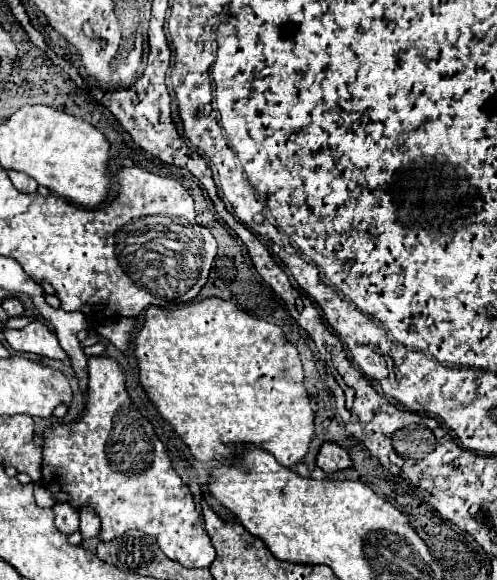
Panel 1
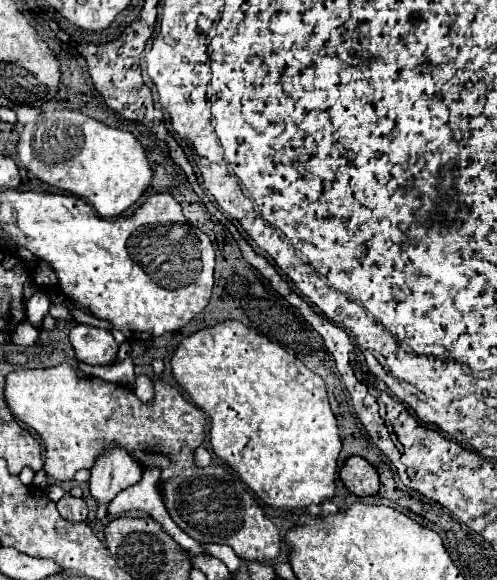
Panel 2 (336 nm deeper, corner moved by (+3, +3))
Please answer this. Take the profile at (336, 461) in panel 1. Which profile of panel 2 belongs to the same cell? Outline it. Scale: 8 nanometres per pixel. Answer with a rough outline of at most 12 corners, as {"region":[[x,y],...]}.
{"region":[[349,456],[339,472],[357,496],[377,494],[377,470],[361,456]]}

